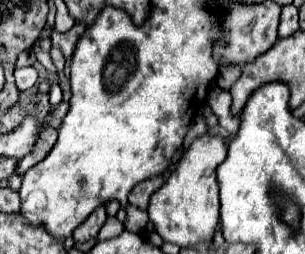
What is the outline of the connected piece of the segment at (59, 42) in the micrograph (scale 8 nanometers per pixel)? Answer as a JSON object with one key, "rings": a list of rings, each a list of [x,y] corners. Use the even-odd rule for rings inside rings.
{"rings":[[[75,24],[75,26],[73,26],[69,32],[65,32],[65,34],[59,34],[59,32],[53,30],[51,38],[53,38],[53,44],[59,46],[59,48],[63,50],[65,58],[69,60],[69,58],[73,56],[75,44],[77,44],[77,40],[79,40],[79,36],[81,36],[83,32],[85,32],[85,26],[83,26],[83,24]]]}

